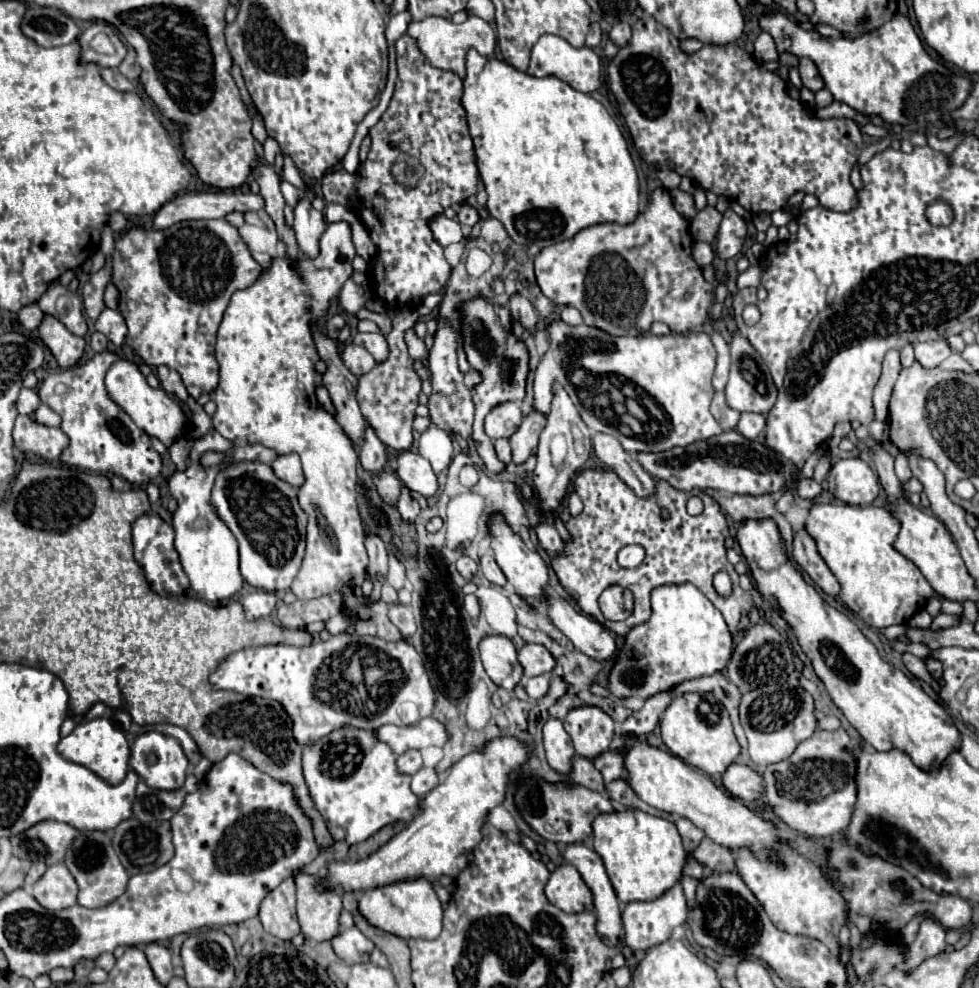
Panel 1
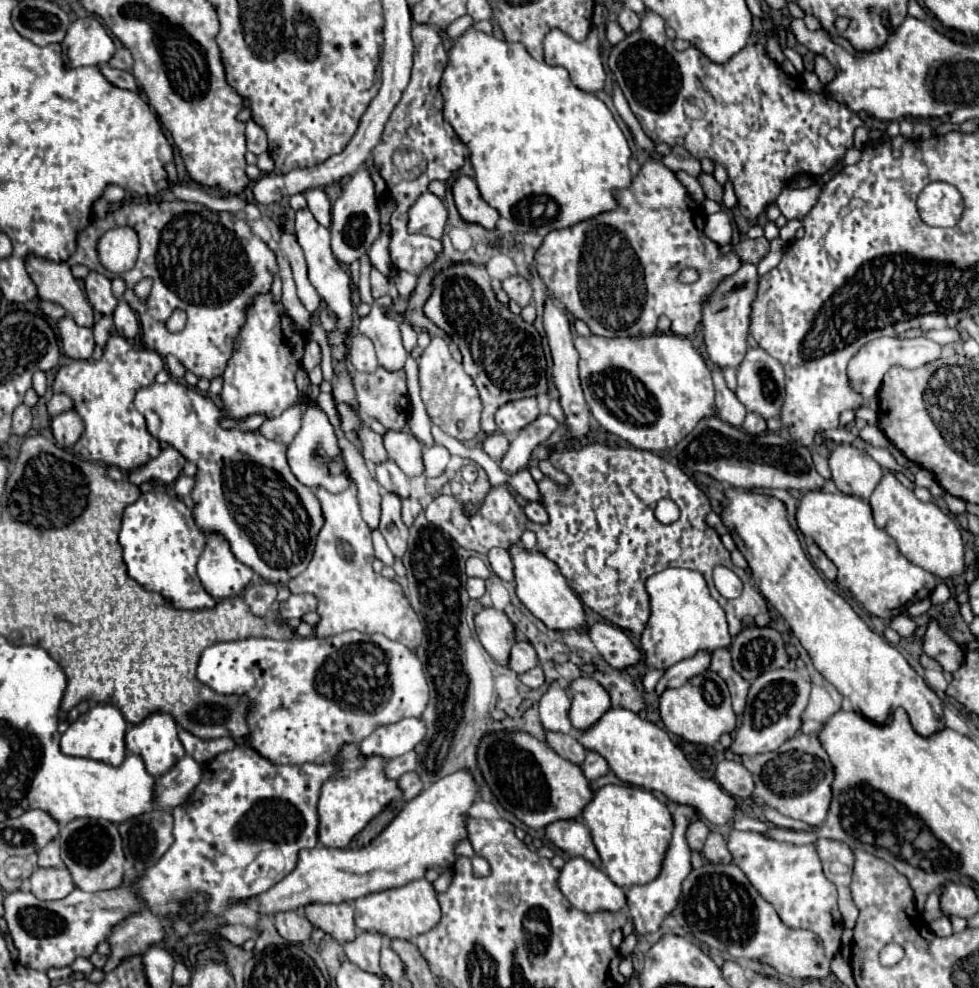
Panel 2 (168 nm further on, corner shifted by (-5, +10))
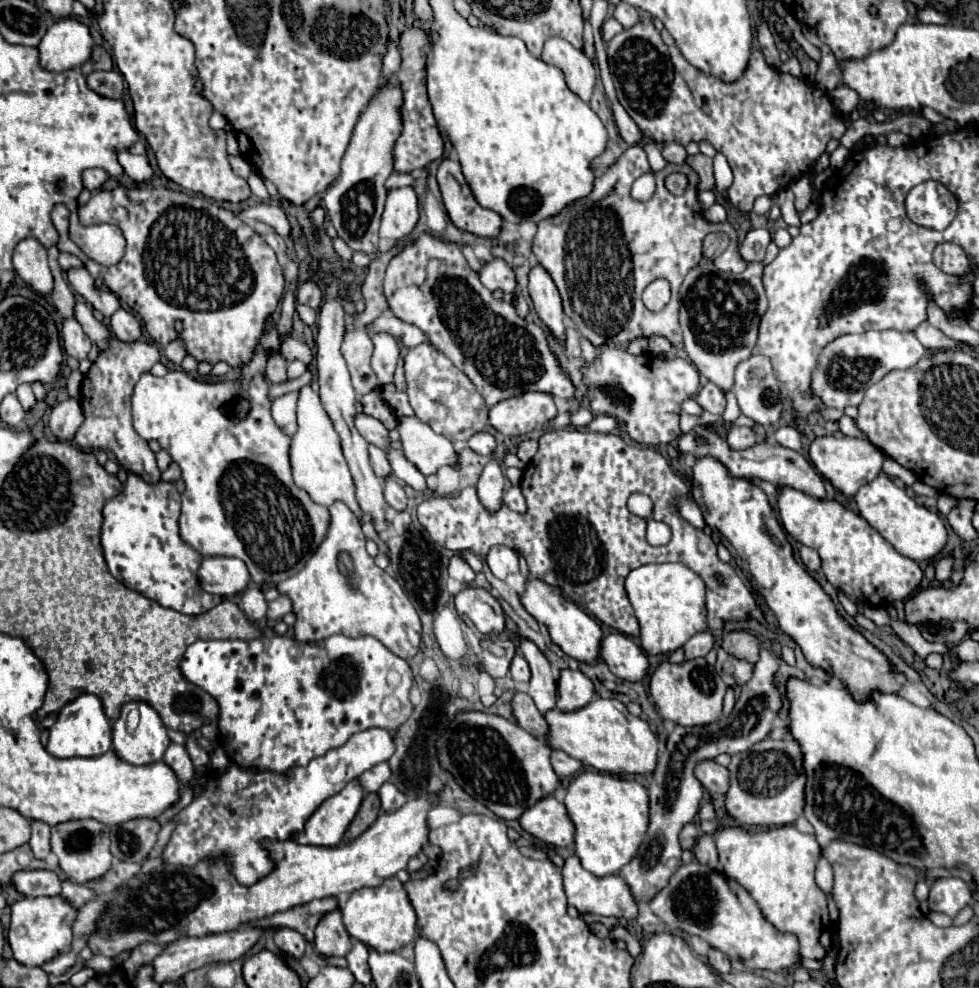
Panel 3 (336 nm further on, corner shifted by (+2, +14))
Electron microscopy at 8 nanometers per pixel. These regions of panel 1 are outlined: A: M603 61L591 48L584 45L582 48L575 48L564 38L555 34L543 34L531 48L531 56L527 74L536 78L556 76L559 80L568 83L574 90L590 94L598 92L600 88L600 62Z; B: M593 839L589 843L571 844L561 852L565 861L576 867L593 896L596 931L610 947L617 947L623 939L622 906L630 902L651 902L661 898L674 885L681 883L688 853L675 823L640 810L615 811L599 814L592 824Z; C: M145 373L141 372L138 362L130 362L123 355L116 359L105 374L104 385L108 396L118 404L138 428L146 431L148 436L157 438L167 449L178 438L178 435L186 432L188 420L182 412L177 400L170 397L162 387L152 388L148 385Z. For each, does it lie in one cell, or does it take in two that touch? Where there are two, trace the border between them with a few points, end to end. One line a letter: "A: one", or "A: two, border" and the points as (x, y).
A: one
B: two, border (590, 842), (603, 862), (609, 882), (618, 901), (622, 905)
C: one

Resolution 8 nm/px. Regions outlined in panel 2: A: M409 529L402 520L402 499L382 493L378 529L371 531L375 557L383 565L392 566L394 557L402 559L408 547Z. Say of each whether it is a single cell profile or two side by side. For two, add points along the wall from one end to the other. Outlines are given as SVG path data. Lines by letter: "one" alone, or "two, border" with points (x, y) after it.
A: two, border (378, 528), (386, 542), (394, 556)

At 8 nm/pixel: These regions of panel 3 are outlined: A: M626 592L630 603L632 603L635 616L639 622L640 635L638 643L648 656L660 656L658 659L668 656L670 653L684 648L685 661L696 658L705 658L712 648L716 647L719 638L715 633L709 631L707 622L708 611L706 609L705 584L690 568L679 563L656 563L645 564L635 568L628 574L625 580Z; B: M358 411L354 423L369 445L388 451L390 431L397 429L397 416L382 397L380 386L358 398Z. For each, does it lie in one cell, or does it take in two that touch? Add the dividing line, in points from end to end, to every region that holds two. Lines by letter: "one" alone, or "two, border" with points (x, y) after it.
A: two, border (708, 631), (697, 631), (683, 646)
B: two, border (360, 411), (375, 417), (389, 431)

